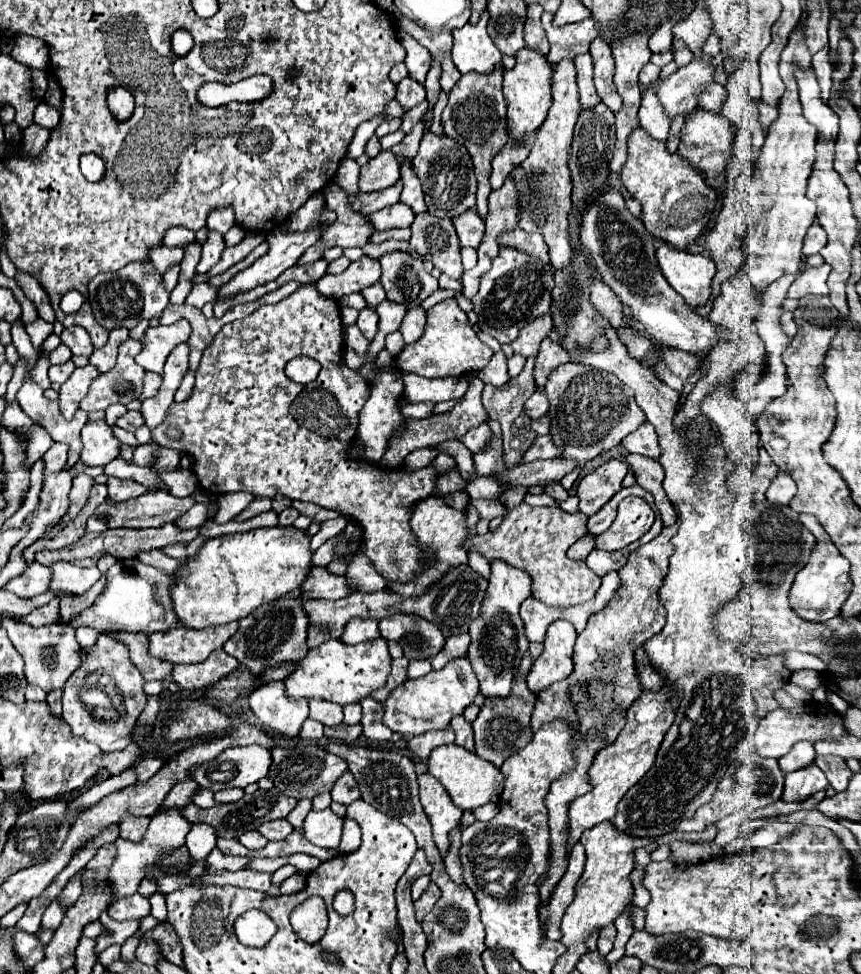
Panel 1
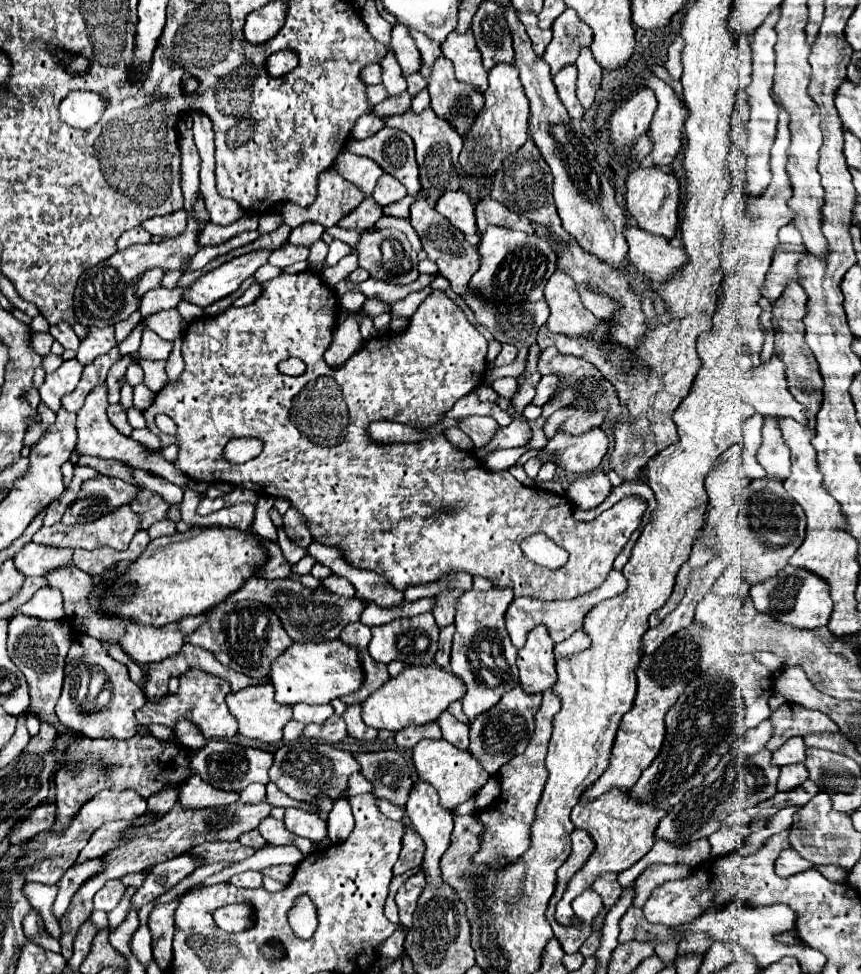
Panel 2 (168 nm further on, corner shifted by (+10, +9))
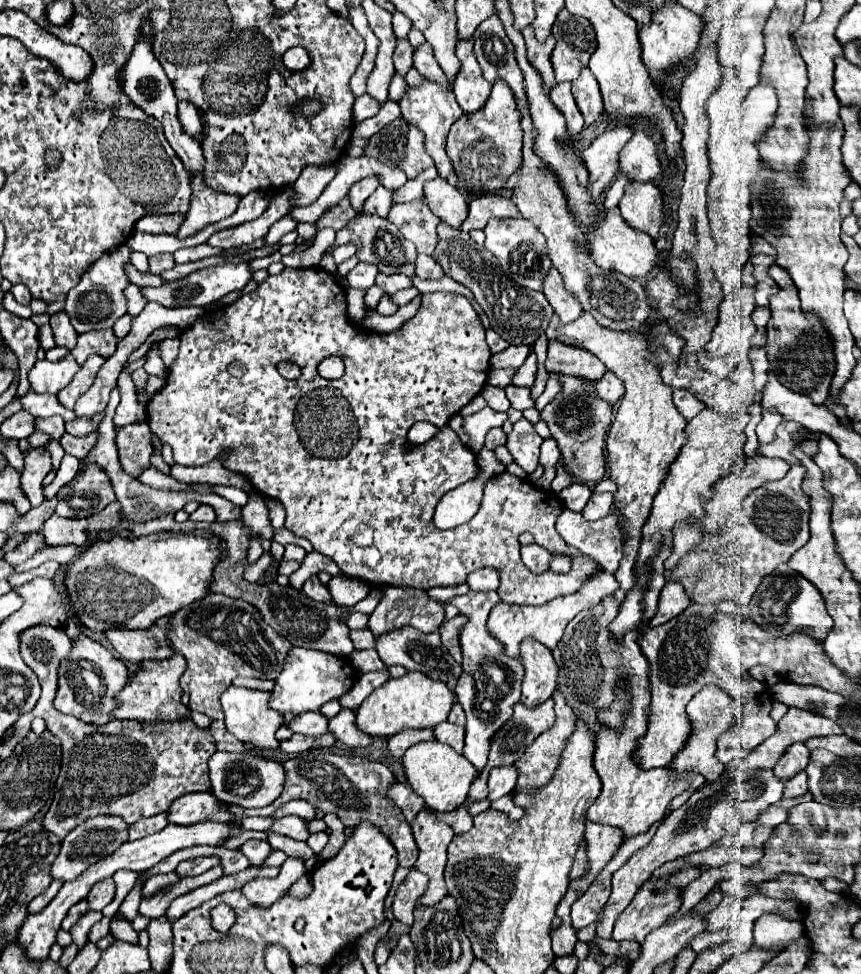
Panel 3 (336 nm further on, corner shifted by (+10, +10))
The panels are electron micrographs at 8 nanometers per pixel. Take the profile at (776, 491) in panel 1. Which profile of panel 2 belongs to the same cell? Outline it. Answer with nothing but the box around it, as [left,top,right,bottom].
[758,417,790,479]

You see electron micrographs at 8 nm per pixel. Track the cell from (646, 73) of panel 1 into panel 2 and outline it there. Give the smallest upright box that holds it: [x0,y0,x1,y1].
[640,67,688,167]

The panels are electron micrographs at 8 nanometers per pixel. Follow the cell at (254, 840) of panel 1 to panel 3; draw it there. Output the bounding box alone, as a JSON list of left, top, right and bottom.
[242,840,272,866]

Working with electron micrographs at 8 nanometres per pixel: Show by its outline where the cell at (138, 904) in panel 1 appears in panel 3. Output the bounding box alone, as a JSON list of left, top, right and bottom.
[86,878,114,910]

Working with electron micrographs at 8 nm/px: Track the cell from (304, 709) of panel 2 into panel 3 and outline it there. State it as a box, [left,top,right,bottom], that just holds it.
[290,712,328,736]

